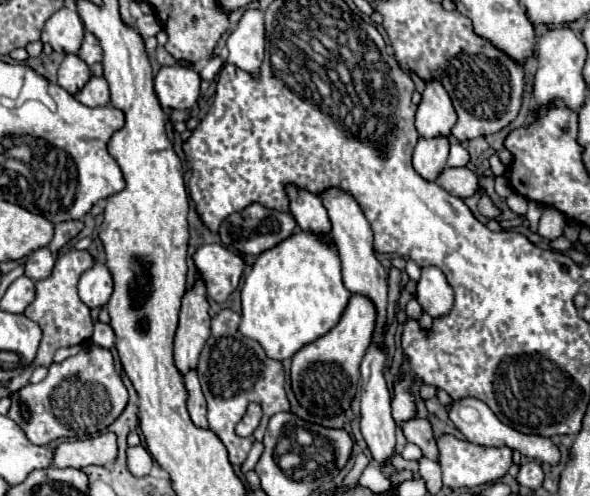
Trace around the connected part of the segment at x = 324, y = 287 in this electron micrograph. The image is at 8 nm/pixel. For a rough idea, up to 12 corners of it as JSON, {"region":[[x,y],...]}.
{"region":[[295,231],[245,277],[239,331],[283,361],[349,297],[335,245]]}

